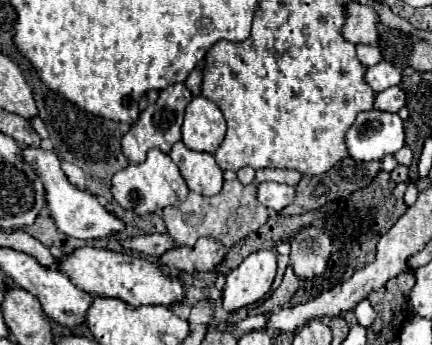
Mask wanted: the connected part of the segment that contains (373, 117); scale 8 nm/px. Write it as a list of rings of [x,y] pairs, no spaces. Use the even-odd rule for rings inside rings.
[[[368,110],[360,112],[352,128],[344,136],[348,154],[354,160],[382,160],[386,154],[396,154],[404,146],[404,128],[398,114]]]

